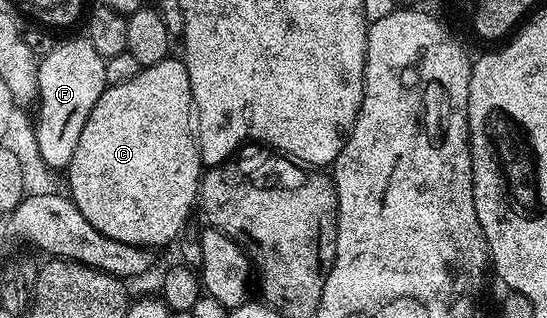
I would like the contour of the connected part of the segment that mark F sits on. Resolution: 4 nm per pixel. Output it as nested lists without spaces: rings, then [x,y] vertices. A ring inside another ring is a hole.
[[[79,35],[76,41],[62,41],[56,44],[49,55],[39,63],[39,99],[37,110],[38,119],[34,122],[37,143],[40,144],[41,158],[52,171],[66,170],[73,159],[73,151],[77,151],[77,139],[81,139],[81,127],[85,127],[85,119],[89,119],[89,111],[101,99],[103,90],[108,86],[105,79],[105,58],[93,51],[93,43],[89,43],[86,36]]]

